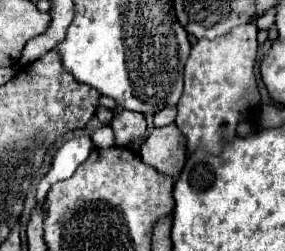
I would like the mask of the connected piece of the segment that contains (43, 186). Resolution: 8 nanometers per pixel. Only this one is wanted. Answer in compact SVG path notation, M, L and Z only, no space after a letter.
M76 136L76 138L66 140L56 150L48 174L36 186L36 202L44 200L44 196L52 184L70 178L74 174L74 170L88 158L90 152L92 152L92 140L88 136Z

